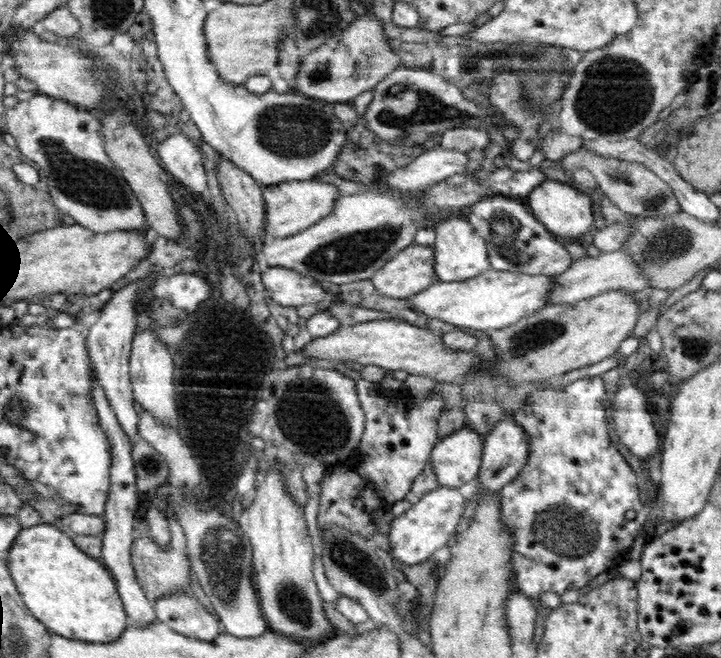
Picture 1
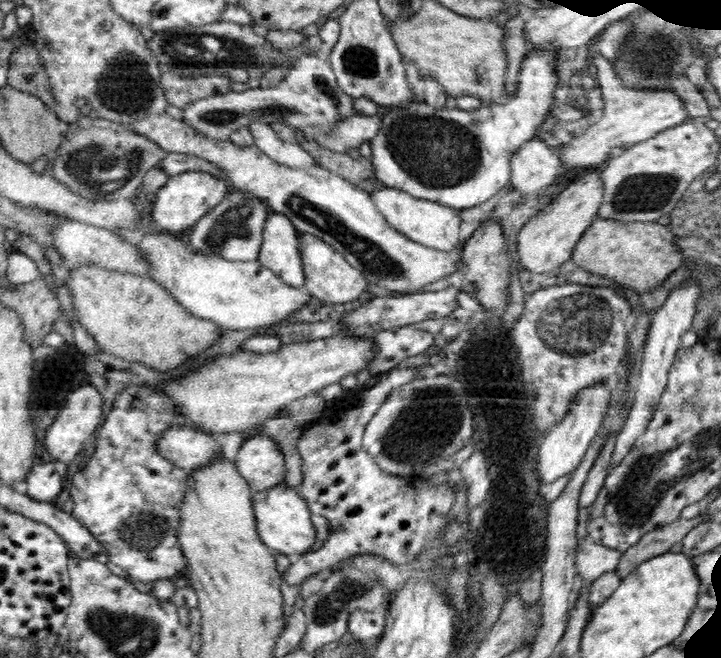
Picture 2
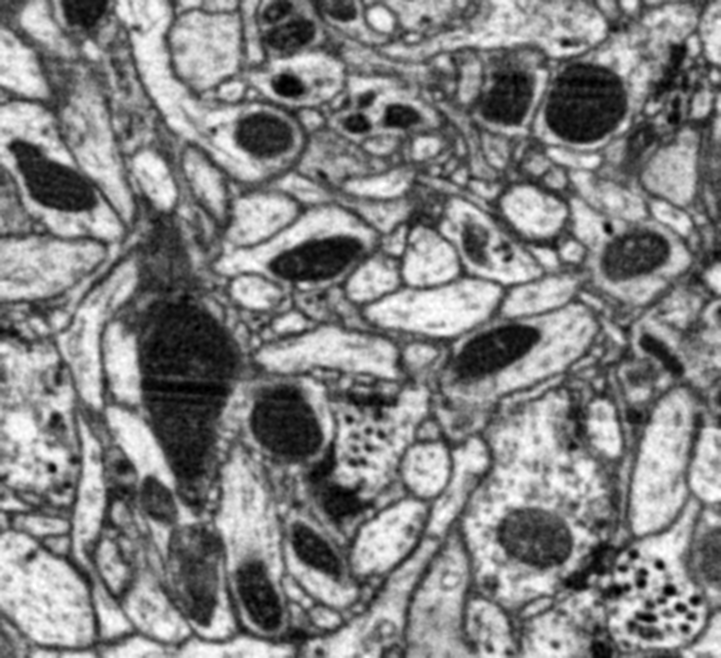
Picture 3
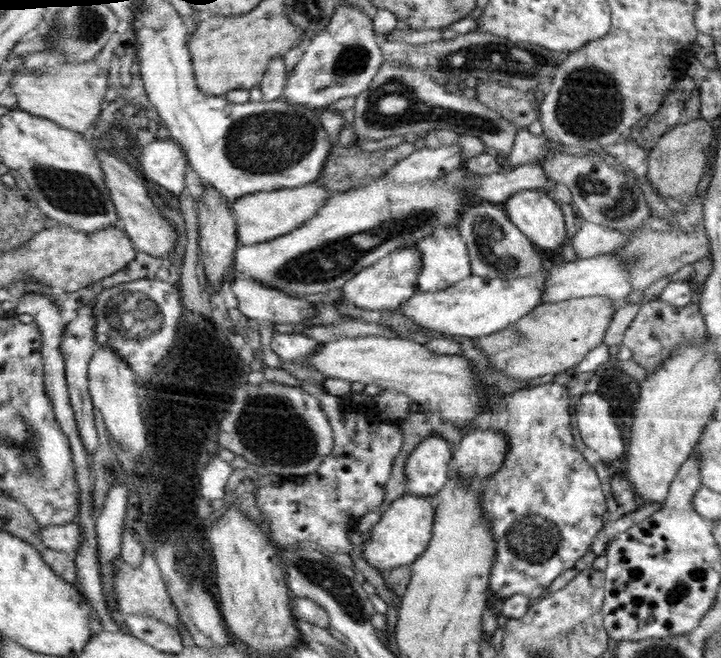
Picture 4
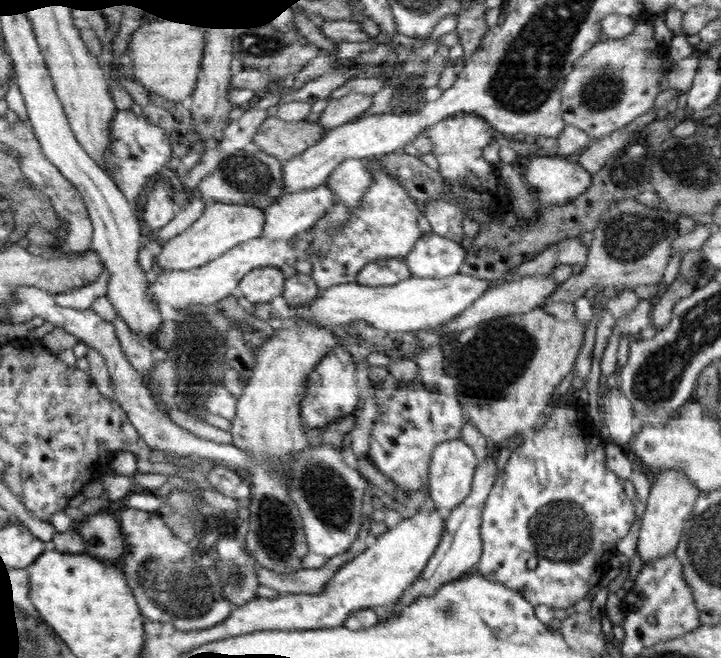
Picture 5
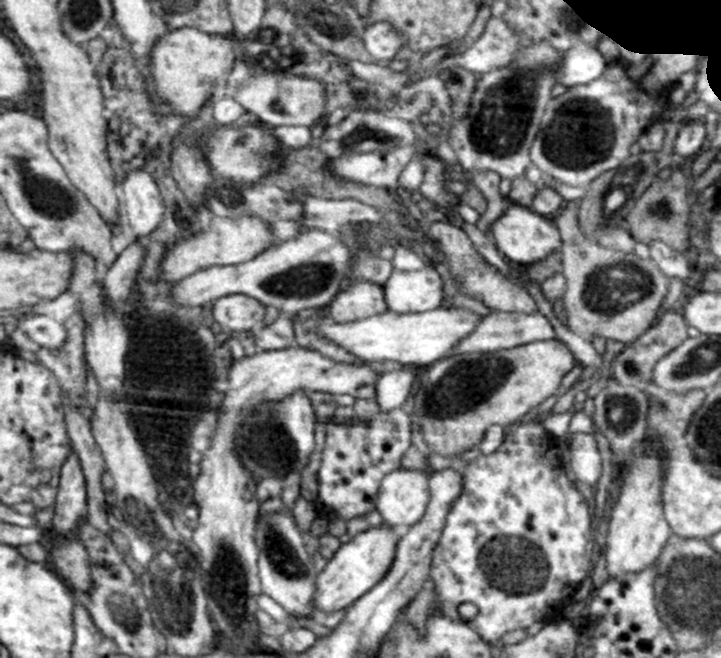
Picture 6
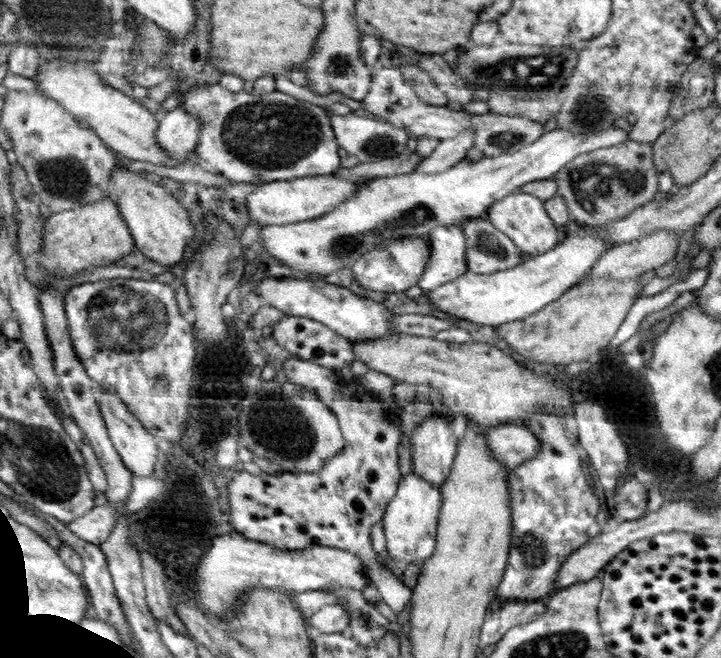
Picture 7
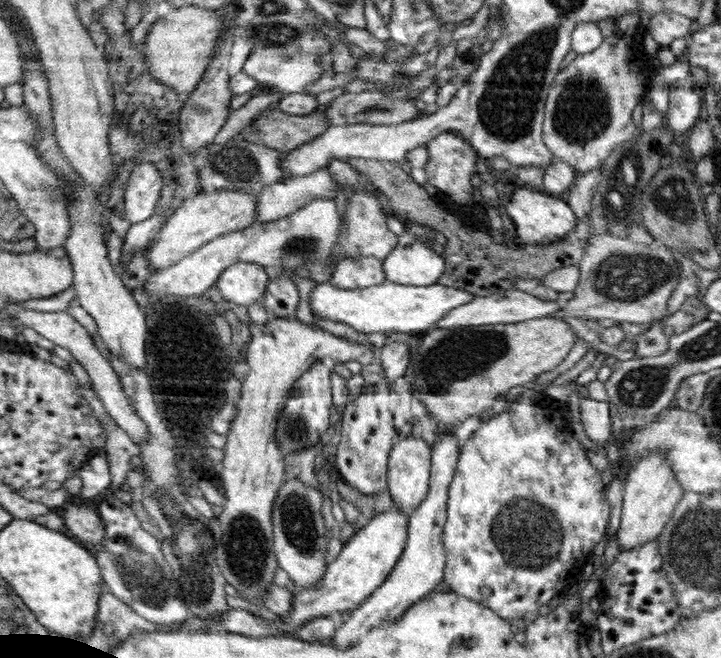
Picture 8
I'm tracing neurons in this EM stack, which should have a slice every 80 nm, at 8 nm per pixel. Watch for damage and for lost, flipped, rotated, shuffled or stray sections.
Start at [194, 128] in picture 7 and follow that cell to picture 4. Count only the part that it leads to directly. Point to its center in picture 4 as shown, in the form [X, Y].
[164, 162]

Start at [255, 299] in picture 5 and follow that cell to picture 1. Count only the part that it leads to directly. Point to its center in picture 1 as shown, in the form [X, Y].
[288, 287]

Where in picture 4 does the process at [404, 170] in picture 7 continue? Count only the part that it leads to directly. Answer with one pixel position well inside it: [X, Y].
[345, 170]

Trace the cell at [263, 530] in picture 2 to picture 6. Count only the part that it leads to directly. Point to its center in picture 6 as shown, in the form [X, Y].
[359, 566]

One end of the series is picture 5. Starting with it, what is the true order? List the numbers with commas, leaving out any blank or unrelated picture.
5, 8, 6, 3, 1, 4, 2, 7

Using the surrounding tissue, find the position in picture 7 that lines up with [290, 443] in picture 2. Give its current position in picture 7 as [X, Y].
[407, 432]

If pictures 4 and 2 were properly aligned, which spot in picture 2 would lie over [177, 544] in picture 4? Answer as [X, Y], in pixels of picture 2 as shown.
[494, 569]

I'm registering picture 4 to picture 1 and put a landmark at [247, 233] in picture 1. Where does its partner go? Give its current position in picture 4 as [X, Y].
[213, 243]

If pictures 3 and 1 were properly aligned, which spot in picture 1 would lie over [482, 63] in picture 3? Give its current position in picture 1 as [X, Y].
[509, 56]

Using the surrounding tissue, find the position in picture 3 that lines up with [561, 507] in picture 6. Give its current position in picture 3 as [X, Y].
[581, 476]

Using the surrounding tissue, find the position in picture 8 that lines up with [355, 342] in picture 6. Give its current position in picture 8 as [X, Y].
[360, 309]

